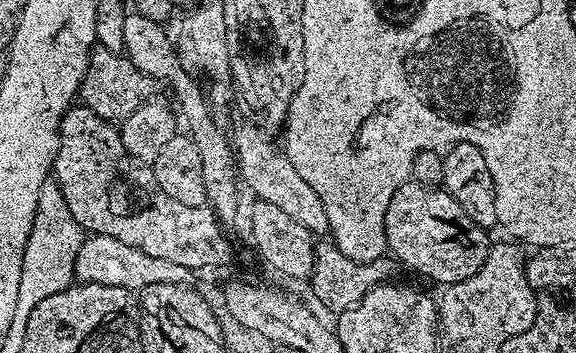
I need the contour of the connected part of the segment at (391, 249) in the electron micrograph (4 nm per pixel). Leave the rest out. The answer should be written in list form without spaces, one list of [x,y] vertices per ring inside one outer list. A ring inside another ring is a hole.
[[[415,182],[401,184],[396,194],[392,194],[392,202],[388,202],[385,214],[385,230],[389,255],[401,267],[403,264],[404,267],[442,284],[441,286],[449,286],[456,282],[464,282],[464,278],[472,278],[472,274],[476,274],[484,266],[492,243],[491,233],[485,228],[476,226],[476,222],[472,222],[472,218],[464,214],[464,206],[460,206],[456,198],[452,198],[441,187],[426,188]]]

